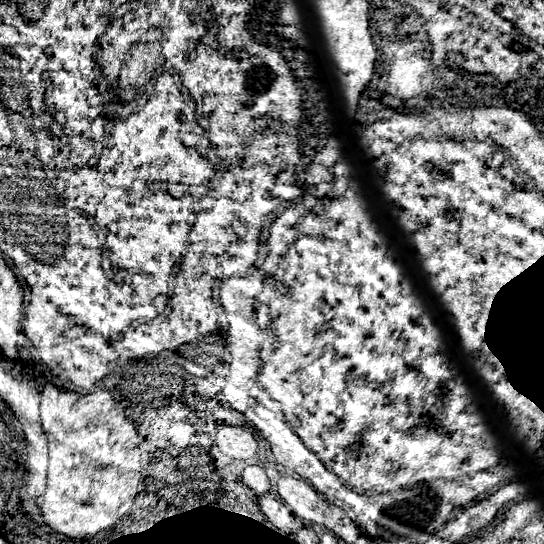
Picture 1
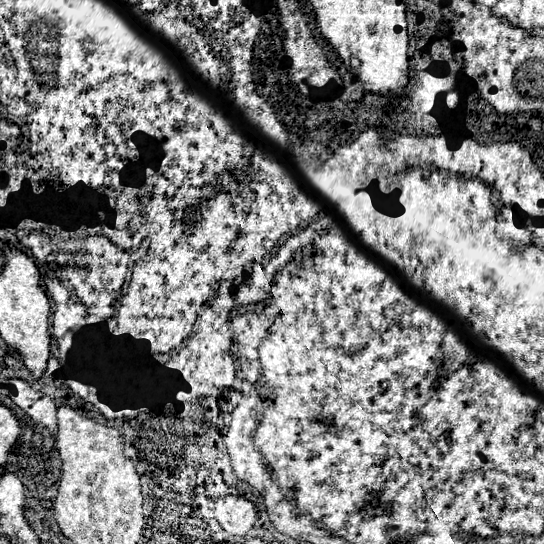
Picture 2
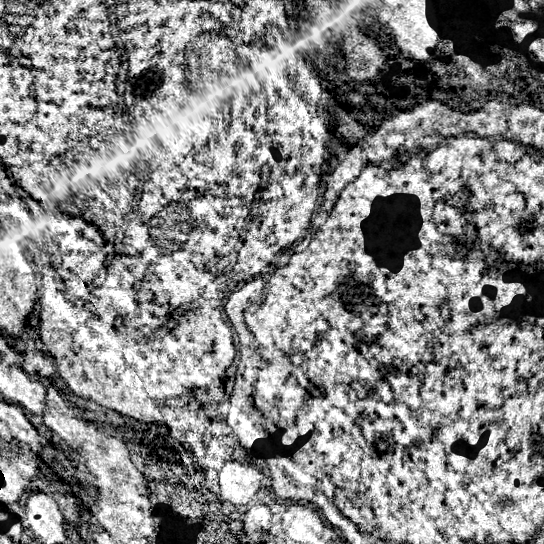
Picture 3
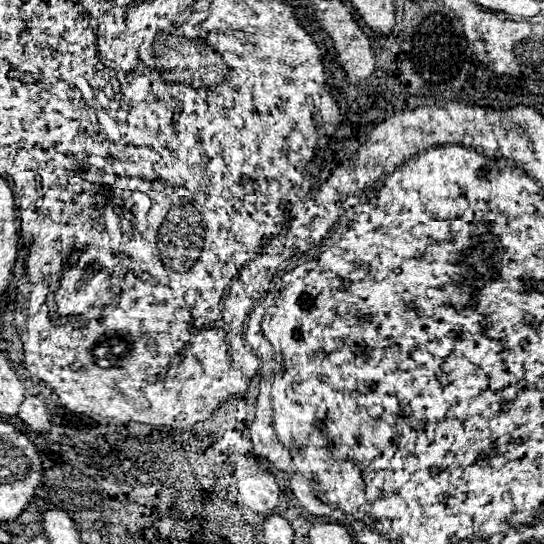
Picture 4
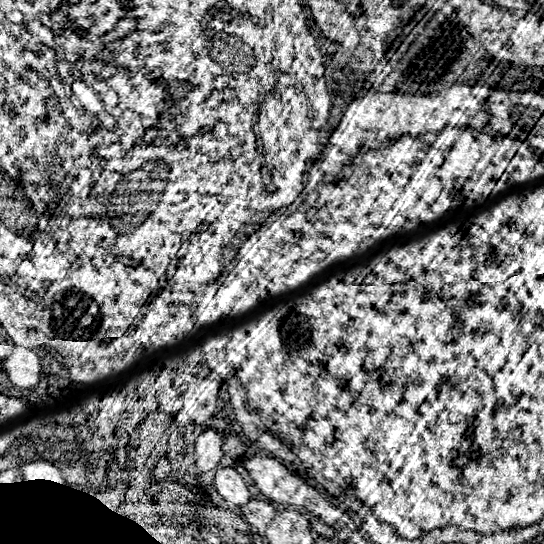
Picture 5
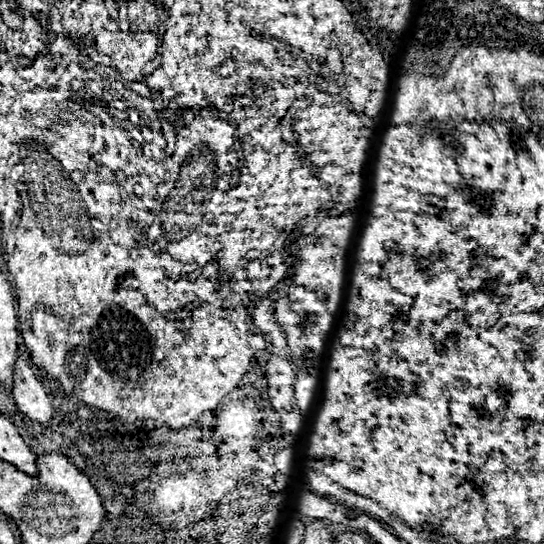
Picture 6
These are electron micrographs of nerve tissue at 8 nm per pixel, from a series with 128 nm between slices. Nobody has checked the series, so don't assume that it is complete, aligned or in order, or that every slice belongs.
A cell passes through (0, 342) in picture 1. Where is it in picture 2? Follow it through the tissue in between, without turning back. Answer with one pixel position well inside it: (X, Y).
(20, 306)

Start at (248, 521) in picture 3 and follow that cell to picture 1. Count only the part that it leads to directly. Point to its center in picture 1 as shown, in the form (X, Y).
(255, 477)

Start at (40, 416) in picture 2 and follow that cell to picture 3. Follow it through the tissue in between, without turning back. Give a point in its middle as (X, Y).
(15, 383)

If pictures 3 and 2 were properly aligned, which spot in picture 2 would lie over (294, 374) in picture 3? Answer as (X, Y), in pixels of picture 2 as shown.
(306, 408)

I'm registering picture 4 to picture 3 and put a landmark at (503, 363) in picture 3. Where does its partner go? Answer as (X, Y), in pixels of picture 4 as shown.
(517, 363)

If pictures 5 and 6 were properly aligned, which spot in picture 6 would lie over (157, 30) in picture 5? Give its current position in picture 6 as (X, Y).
(172, 67)

